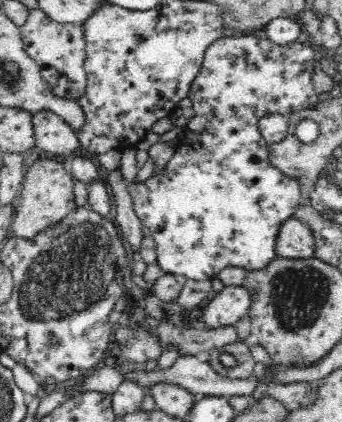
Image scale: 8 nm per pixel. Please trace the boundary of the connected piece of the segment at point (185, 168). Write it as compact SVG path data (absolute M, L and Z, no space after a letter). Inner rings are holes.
M241 35L232 37L221 37L216 40L205 52L203 64L197 79L191 86L188 98L193 102L189 111L193 114L186 125L185 137L177 141L177 147L171 160L161 170L154 169L149 178L145 181L127 185L129 199L133 203L135 214L142 220L142 223L150 228L148 234L154 238L156 250L156 262L163 274L181 274L191 280L211 280L227 267L239 266L251 270L266 267L271 259L277 256L274 249L275 241L282 226L282 220L296 215L301 205L302 186L297 179L285 176L279 169L271 164L267 150L268 143L259 133L258 121L267 114L278 113L290 116L294 112L314 108L318 104L318 94L312 84L312 76L315 74L317 65L314 48L307 42L297 40L283 47L273 44L269 39L259 39L253 35Z

